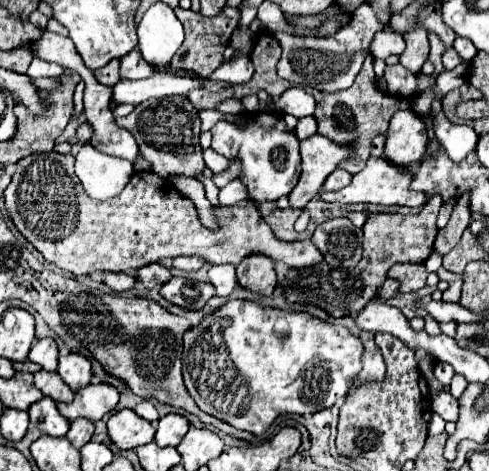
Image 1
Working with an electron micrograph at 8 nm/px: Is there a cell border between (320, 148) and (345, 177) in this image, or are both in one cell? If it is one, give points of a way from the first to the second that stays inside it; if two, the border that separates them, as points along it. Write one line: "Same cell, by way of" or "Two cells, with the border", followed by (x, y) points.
Two cells, with the border (321, 191), (322, 186), (326, 181), (326, 178), (328, 178), (328, 176), (336, 168), (340, 167)

